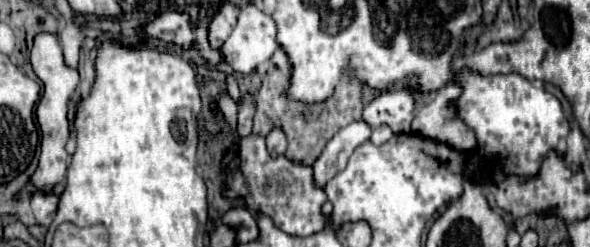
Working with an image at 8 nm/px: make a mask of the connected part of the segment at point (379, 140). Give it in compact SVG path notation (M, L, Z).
M378 126L378 128L372 130L372 142L374 142L374 144L384 144L386 140L392 138L392 134L394 134L394 132L392 132L388 126Z

